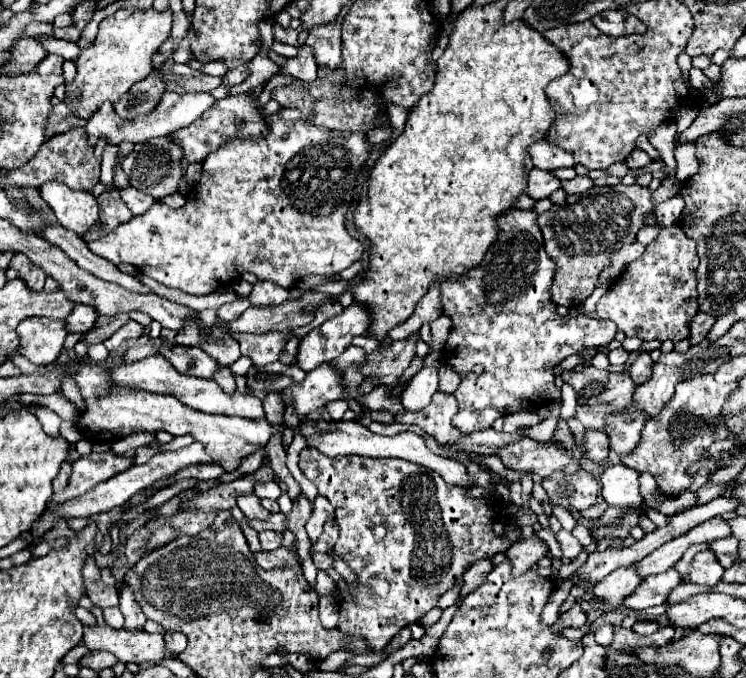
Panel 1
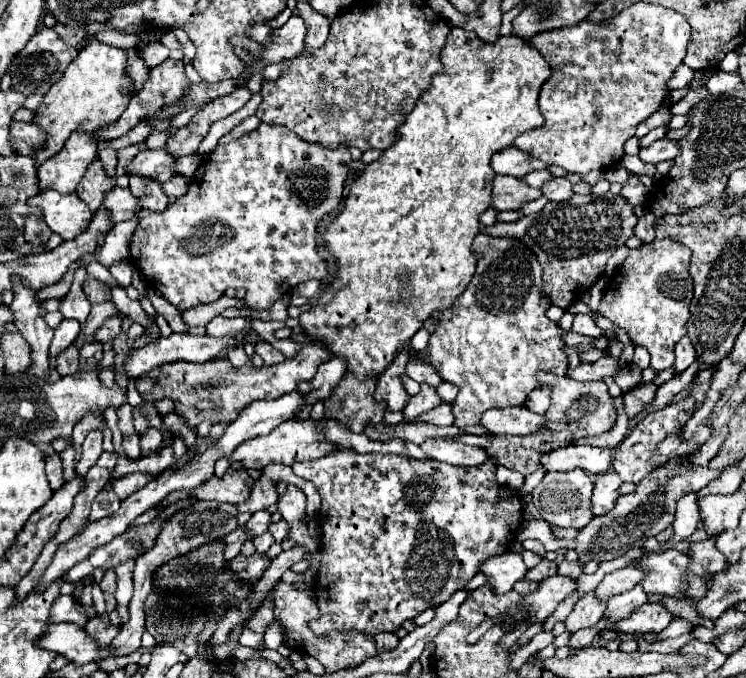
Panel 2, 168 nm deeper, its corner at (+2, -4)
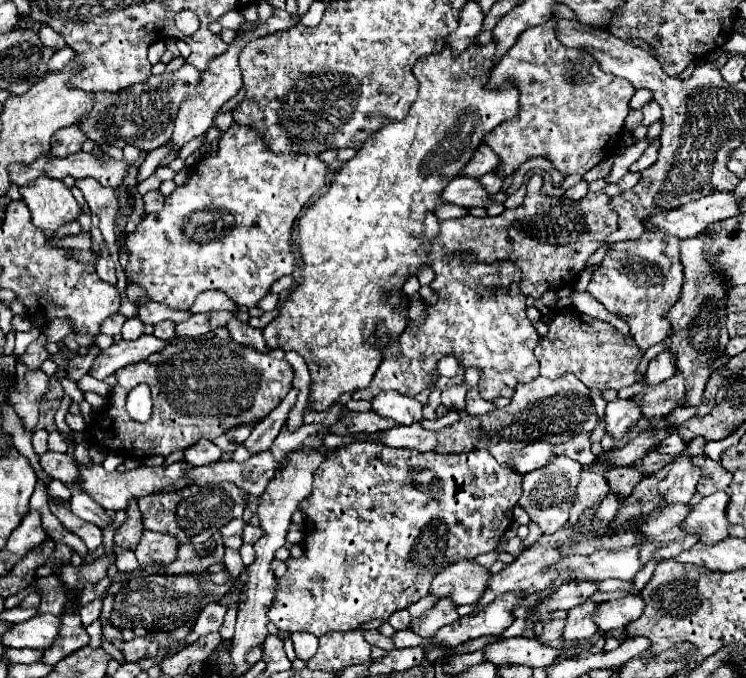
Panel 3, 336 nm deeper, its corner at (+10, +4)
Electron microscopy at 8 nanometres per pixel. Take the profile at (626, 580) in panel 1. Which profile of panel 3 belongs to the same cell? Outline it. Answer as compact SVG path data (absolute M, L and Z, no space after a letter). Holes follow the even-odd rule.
M552 620L550 624L544 626L544 632L538 636L538 640L540 640L542 644L548 644L548 642L558 640L558 638L562 636L564 626L566 626L566 620Z

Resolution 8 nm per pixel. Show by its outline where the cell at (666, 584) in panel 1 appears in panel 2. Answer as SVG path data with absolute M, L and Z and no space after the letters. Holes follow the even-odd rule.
M638 584L636 588L628 590L628 592L622 592L622 594L616 594L612 596L608 602L606 602L606 610L604 610L604 618L612 624L616 624L618 620L630 616L630 612L638 606L646 604L646 592L642 590L642 586Z

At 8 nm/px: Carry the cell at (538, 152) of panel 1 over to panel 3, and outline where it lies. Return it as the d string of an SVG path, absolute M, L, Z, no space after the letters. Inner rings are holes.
M480 144L480 148L474 152L472 160L466 164L464 172L460 172L460 174L480 178L480 176L484 176L484 174L492 172L494 168L498 168L498 164L500 164L498 154L496 154L496 152L492 152L492 148L490 148L488 144Z

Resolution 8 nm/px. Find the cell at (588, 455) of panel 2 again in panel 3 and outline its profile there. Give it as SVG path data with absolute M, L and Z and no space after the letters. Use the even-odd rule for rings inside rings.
M532 442L528 444L524 450L520 450L514 458L512 458L512 470L520 472L520 474L528 474L532 470L538 470L542 466L546 466L550 462L554 454L554 446L552 442Z

